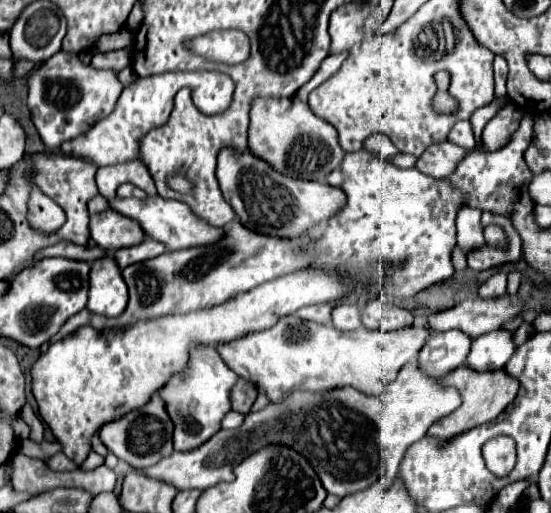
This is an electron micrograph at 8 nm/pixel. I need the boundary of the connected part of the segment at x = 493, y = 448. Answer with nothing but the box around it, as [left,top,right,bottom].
[483,437,515,477]

